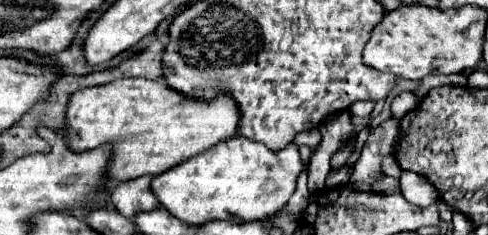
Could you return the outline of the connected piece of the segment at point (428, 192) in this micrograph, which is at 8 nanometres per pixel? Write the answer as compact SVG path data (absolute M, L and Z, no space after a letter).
M402 169L400 187L402 187L402 195L418 207L428 207L438 197L434 185L426 183L426 179L422 179L418 173L406 173L406 169Z

